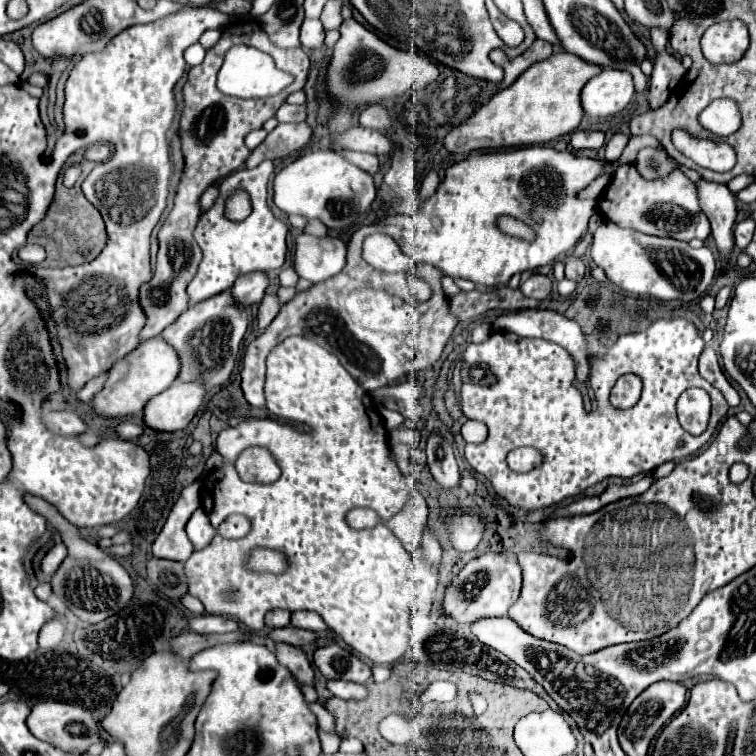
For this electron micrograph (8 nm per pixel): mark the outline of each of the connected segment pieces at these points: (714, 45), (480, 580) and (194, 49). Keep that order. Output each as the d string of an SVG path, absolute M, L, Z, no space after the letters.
M725 20L709 26L701 48L711 64L729 64L743 58L749 48L749 30L741 20Z
M485 552L465 564L459 576L445 590L445 612L463 624L475 622L475 618L485 616L505 616L509 608L519 600L523 584L523 570L517 562L517 554L503 552Z
M193 44L185 50L185 62L189 68L203 64L203 60L205 60L205 48L201 44Z

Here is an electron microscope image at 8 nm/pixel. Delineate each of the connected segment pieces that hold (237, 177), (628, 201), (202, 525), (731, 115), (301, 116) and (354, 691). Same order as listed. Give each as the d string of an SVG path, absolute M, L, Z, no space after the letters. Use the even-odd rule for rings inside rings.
M265 160L257 168L237 170L221 180L219 196L217 196L215 204L201 216L201 220L195 228L195 240L203 250L203 260L199 264L195 278L189 284L191 304L197 304L215 294L221 294L223 290L229 290L235 284L237 276L241 276L241 274L249 274L255 270L269 272L269 270L277 270L283 266L285 256L287 256L285 238L287 238L289 228L285 222L275 218L275 214L271 212L271 208L267 204L267 184L269 184L271 174L273 174L273 162ZM235 188L247 190L251 196L251 202L253 202L253 212L243 222L229 222L223 216L225 200Z
M623 164L617 168L609 186L597 200L601 218L611 220L621 228L631 228L651 236L675 238L689 242L693 238L705 240L711 234L709 220L699 206L697 184L691 182L681 170L669 172L665 178L645 180L635 164Z
M203 508L195 510L193 516L187 522L187 536L193 542L193 546L199 550L203 546L207 546L211 542L211 538L215 536L215 528L211 526L207 514Z
M727 98L711 102L711 106L707 106L699 114L699 124L719 138L733 134L739 128L739 122L741 122L741 118L739 118L739 110L737 110L735 102L731 102Z
M283 104L275 118L279 122L303 122L305 120L305 106L291 106L291 104Z
M329 680L327 688L343 700L363 700L369 696L369 690L365 684L355 684L347 680Z

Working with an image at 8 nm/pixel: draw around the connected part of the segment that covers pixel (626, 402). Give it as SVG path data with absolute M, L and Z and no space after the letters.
M625 374L613 386L609 402L615 408L627 410L627 408L633 408L637 404L639 396L641 396L641 382L639 382L639 378L633 376L633 374Z

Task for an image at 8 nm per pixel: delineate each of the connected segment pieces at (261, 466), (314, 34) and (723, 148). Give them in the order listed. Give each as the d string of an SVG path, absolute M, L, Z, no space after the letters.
M250 447L235 460L235 468L245 482L271 484L281 476L281 468L270 452L261 447Z
M305 18L301 26L301 46L303 48L321 48L325 38L325 30L319 18Z
M683 130L673 132L673 144L679 152L687 158L697 162L703 168L715 172L727 172L735 166L735 152L725 142L711 142L711 140L695 140Z

